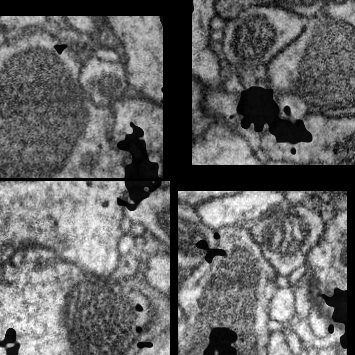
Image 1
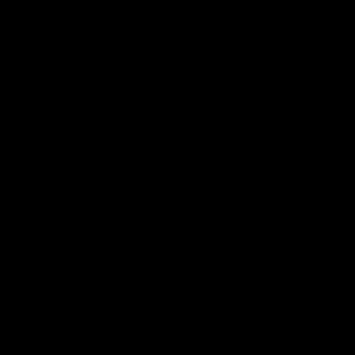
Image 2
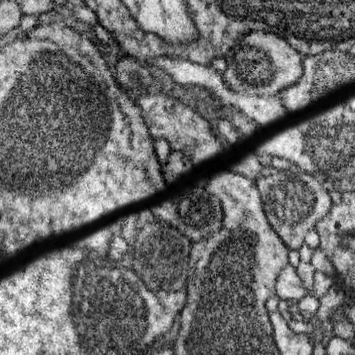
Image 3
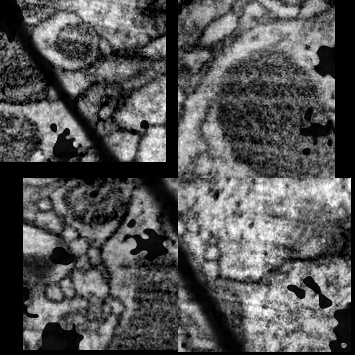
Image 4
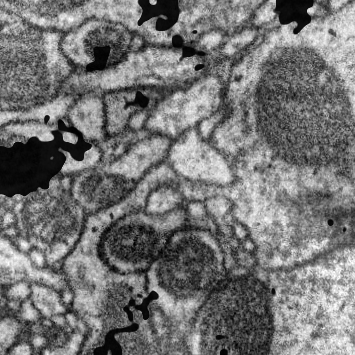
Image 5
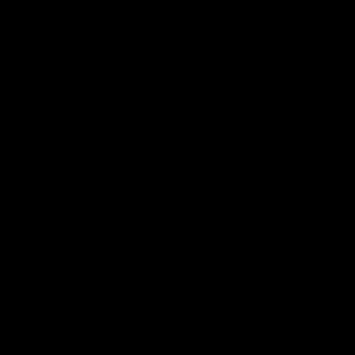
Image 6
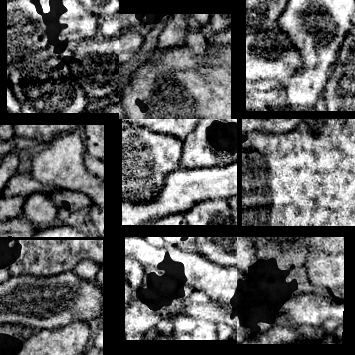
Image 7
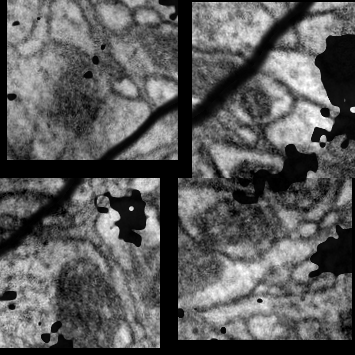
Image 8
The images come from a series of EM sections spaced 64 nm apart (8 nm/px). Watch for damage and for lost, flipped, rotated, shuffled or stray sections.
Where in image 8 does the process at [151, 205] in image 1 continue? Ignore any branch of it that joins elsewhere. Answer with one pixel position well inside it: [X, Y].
[241, 226]

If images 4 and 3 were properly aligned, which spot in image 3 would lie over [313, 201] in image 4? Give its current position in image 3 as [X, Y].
[30, 216]

